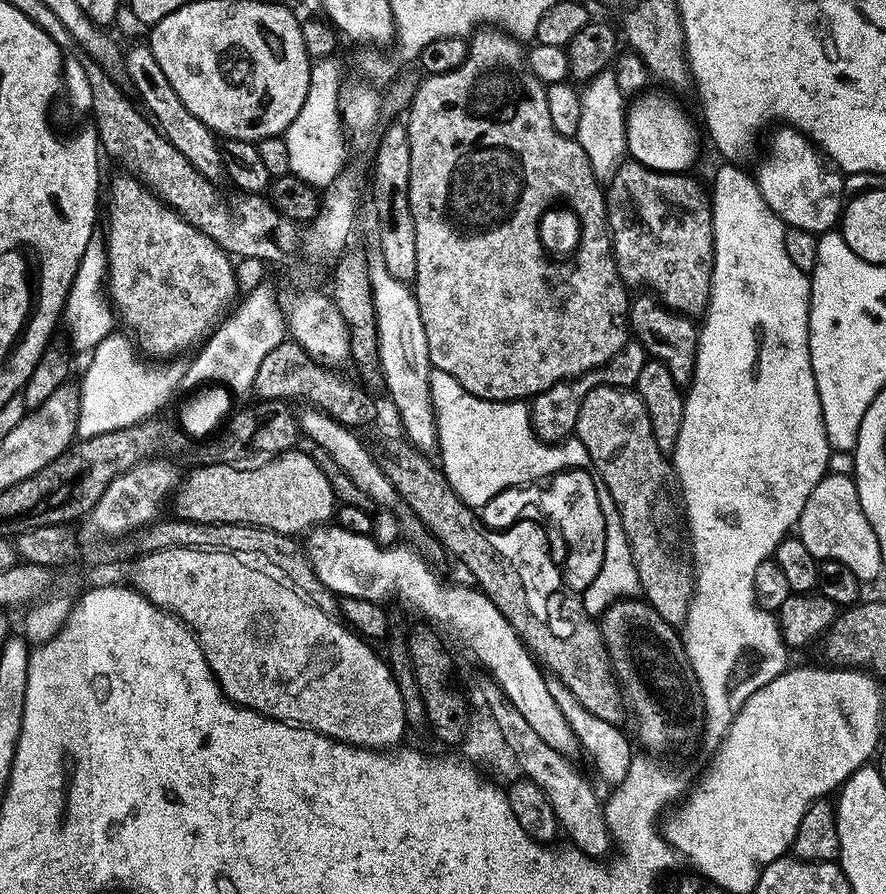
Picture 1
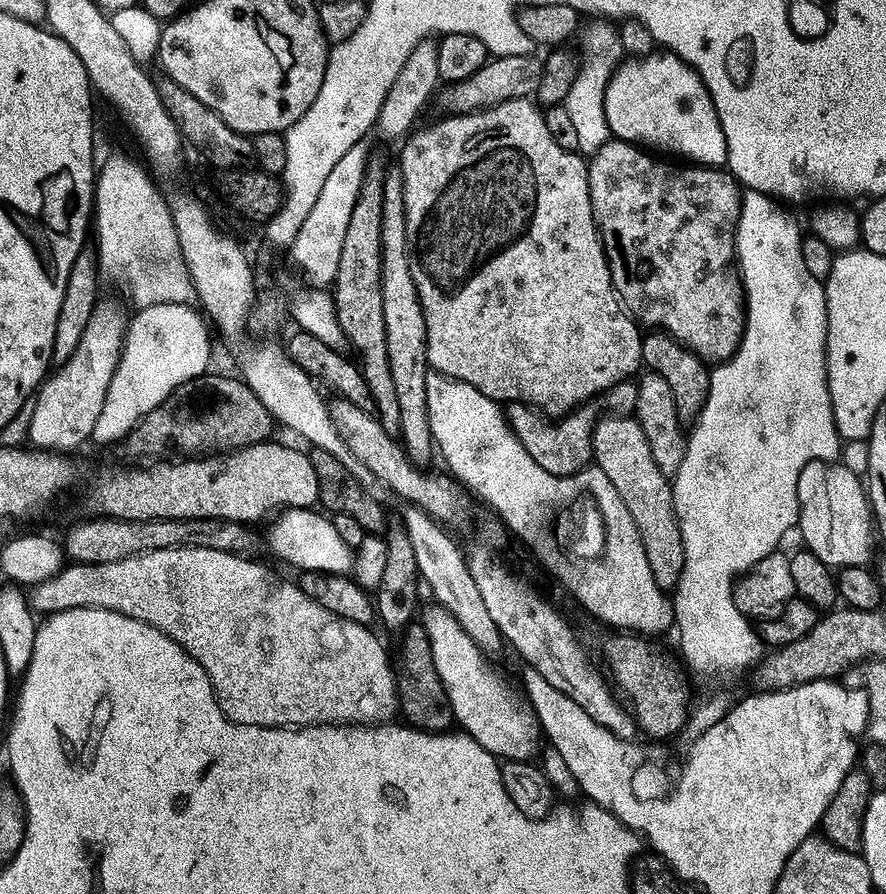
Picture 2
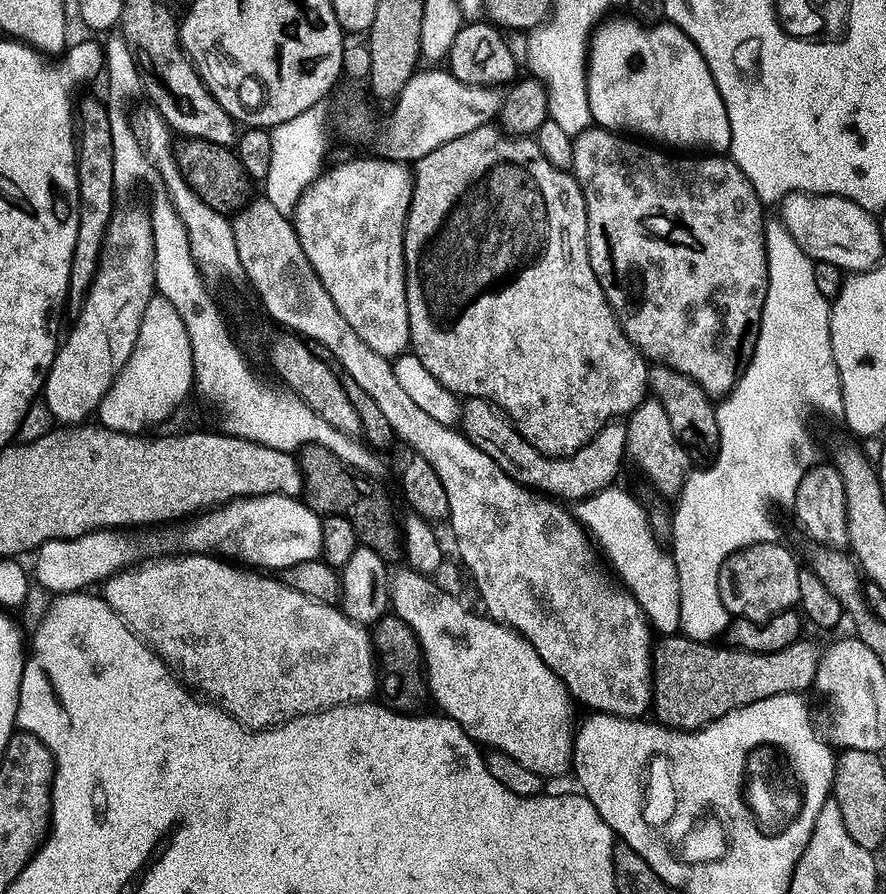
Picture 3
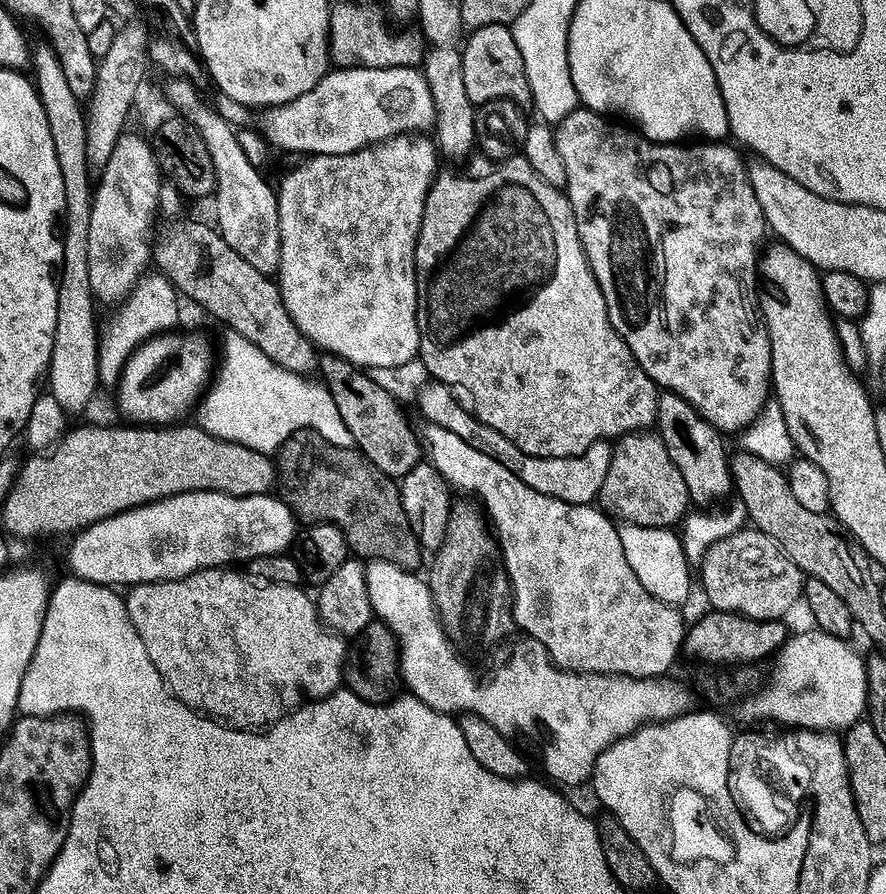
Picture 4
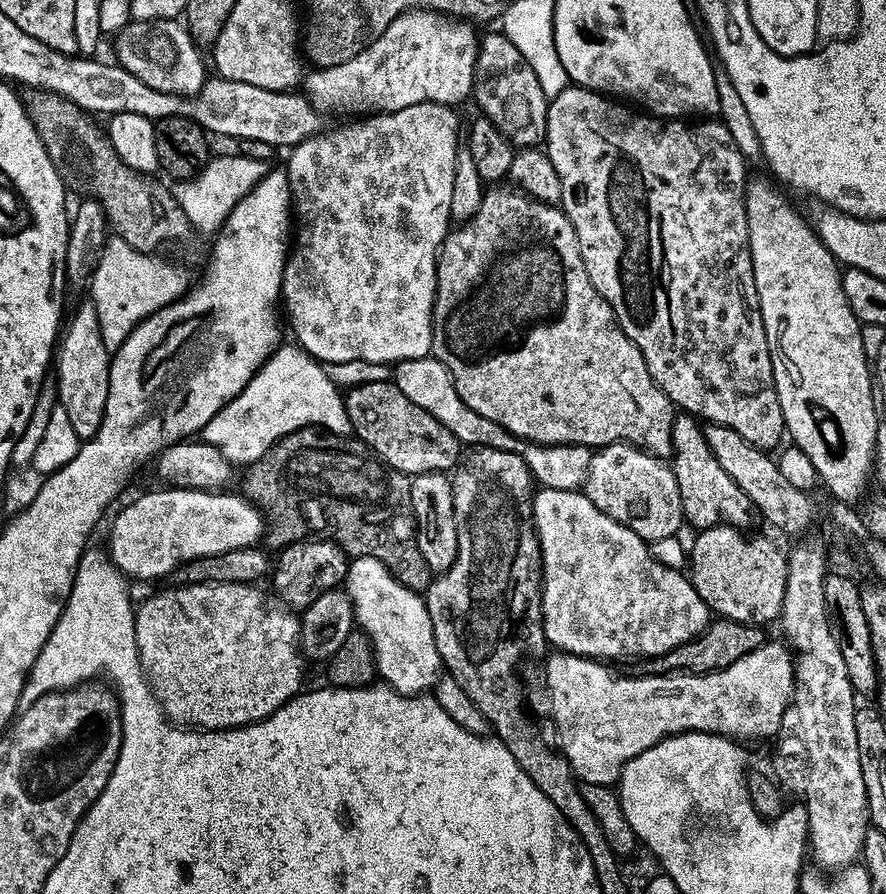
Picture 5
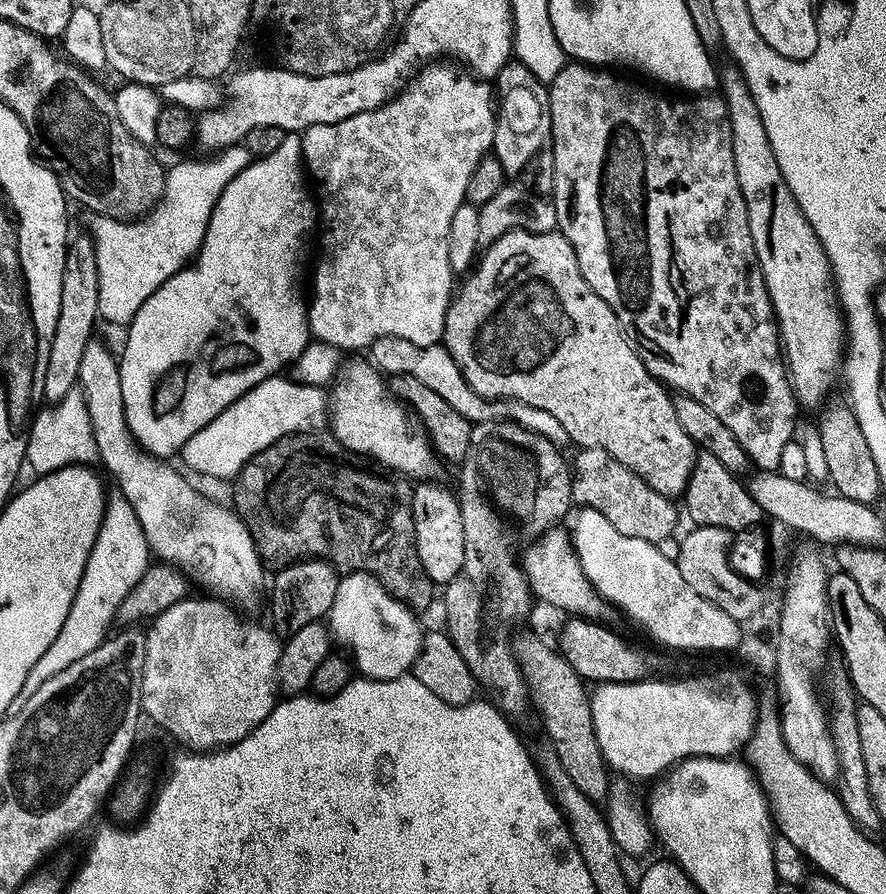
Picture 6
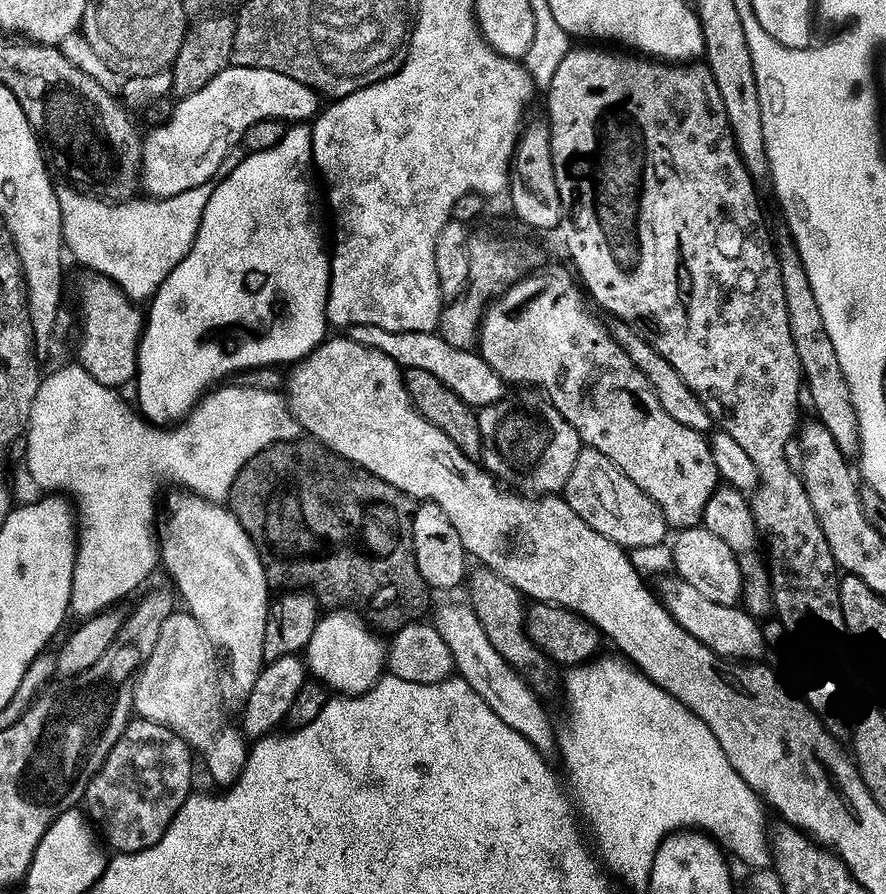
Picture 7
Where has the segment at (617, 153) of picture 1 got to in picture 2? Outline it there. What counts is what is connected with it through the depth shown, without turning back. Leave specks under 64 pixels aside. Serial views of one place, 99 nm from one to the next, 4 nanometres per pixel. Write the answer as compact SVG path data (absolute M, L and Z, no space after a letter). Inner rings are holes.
M596 18L591 22L593 24L588 24L585 28L583 25L582 31L579 33L580 56L578 55L576 77L562 105L566 114L570 114L574 131L578 133L578 149L584 154L597 152L610 139L606 122L606 106L604 105L606 86L626 56L615 23L604 18Z

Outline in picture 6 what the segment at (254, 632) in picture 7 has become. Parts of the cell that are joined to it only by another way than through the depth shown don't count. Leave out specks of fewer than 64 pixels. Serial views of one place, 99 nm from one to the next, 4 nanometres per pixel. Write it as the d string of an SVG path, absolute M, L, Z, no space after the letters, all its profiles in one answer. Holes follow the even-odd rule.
M92 338L82 352L82 362L78 367L78 388L82 393L88 413L92 419L92 433L96 439L96 451L100 462L108 467L110 475L116 479L119 495L130 502L134 514L144 531L148 543L149 553L157 561L172 565L180 569L193 585L201 584L205 593L211 594L217 600L227 602L233 609L252 608L260 600L260 591L265 591L265 565L256 553L256 547L251 534L243 520L236 515L231 507L223 508L212 500L207 500L200 492L195 492L184 481L180 472L171 468L171 463L161 457L151 456L145 452L132 436L128 423L124 417L124 403L122 402L122 382L120 381L120 365L117 357L98 338Z

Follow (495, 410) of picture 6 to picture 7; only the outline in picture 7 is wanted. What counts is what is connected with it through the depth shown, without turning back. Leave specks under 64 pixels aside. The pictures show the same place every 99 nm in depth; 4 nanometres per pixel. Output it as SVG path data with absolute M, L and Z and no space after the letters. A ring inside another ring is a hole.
M354 324L347 329L348 339L370 346L400 365L401 369L417 368L434 374L447 388L454 390L458 398L462 398L477 410L483 410L489 404L496 404L506 396L506 381L480 357L479 351L450 346L435 331L430 332L395 332L394 330L382 330L382 326L366 326Z

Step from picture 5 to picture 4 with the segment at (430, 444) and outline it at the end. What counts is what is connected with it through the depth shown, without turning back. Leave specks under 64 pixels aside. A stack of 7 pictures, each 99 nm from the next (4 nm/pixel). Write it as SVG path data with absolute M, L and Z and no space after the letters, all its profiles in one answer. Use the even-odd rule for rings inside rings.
M324 352L318 360L318 372L322 383L327 388L330 398L334 398L334 406L338 406L338 414L342 414L342 422L346 422L346 430L350 430L353 445L360 449L360 453L382 474L399 478L406 475L413 466L421 463L422 444L414 433L408 429L404 416L400 413L401 405L398 401L382 390L377 382L372 382L367 371L335 356L333 352Z

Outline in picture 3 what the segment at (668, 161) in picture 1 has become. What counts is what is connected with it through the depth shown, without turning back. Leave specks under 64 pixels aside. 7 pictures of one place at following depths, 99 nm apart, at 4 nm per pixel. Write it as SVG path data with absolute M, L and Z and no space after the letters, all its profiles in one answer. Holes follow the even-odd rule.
M635 18L612 19L605 19L597 27L588 45L586 94L590 102L592 124L611 128L621 134L649 136L644 138L661 145L673 144L676 147L673 149L676 150L703 150L708 154L727 153L732 147L730 118L726 114L722 94L718 94L718 86L710 74L710 66L706 66L706 58L702 58L698 46L690 42L682 29L667 22L645 26Z

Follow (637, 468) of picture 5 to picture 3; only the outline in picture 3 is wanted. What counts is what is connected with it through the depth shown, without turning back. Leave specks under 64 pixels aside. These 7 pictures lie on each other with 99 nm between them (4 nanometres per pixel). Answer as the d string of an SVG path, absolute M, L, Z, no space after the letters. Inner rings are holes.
M646 398L627 417L626 446L627 459L640 467L640 472L664 496L675 498L680 495L684 480L690 471L688 451L674 438L668 415L659 398Z

